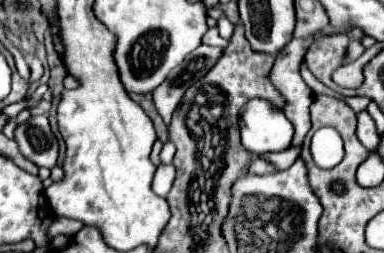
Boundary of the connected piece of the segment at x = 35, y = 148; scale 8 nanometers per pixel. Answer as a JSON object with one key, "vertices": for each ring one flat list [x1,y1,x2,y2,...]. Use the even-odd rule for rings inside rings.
{"vertices":[[32,116,16,128,16,142,22,154,40,168,54,168,58,162,58,140,50,130,46,116]]}

